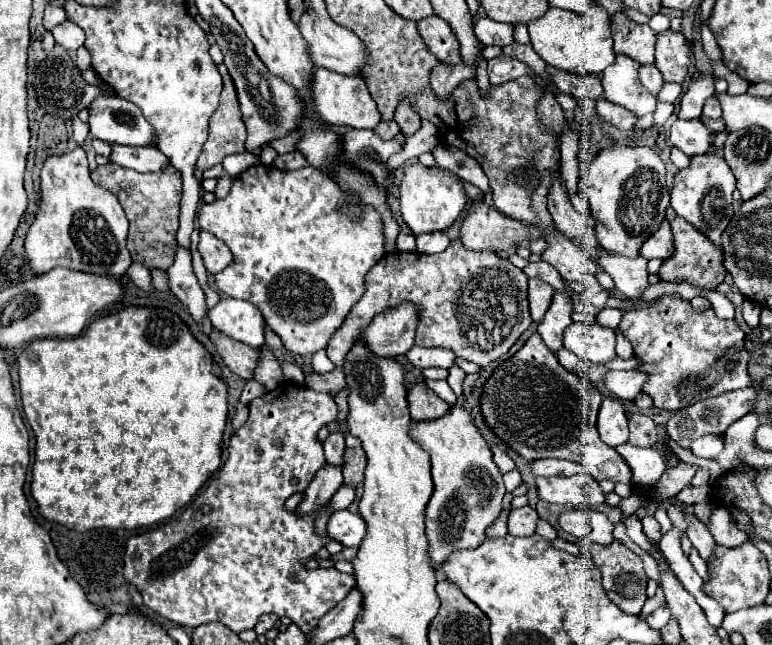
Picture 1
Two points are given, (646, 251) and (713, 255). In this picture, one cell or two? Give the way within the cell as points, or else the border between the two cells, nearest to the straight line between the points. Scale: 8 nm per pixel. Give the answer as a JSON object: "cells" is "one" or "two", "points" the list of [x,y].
{"cells":"two","points":[[663,260],[669,259],[672,255],[674,255],[675,251],[674,238],[672,235],[670,220]]}

